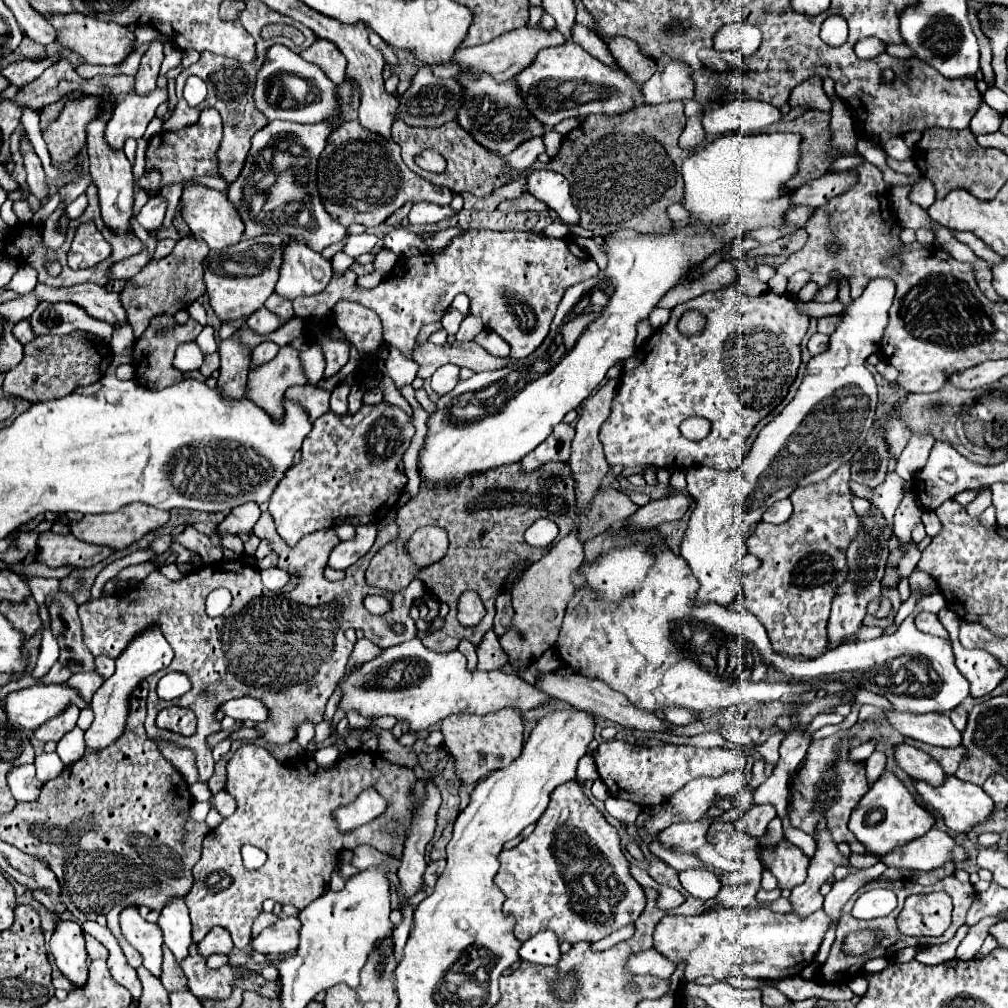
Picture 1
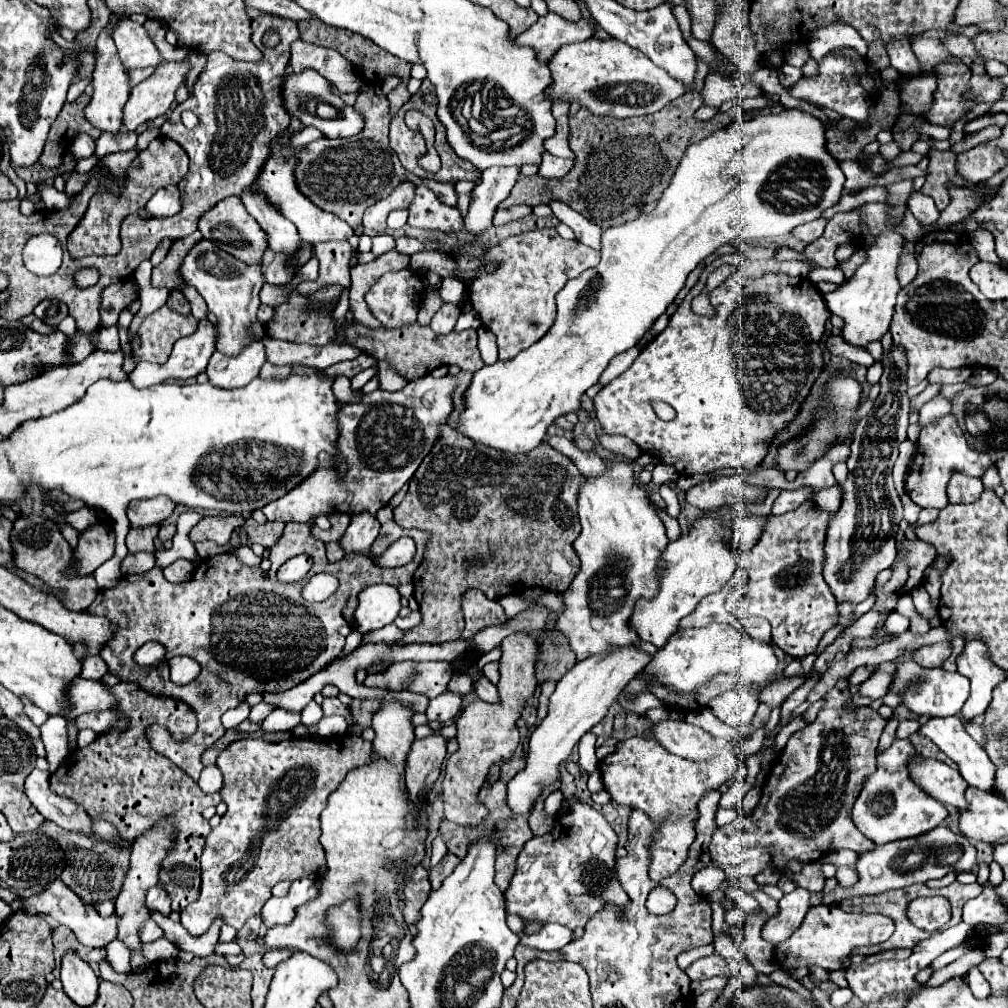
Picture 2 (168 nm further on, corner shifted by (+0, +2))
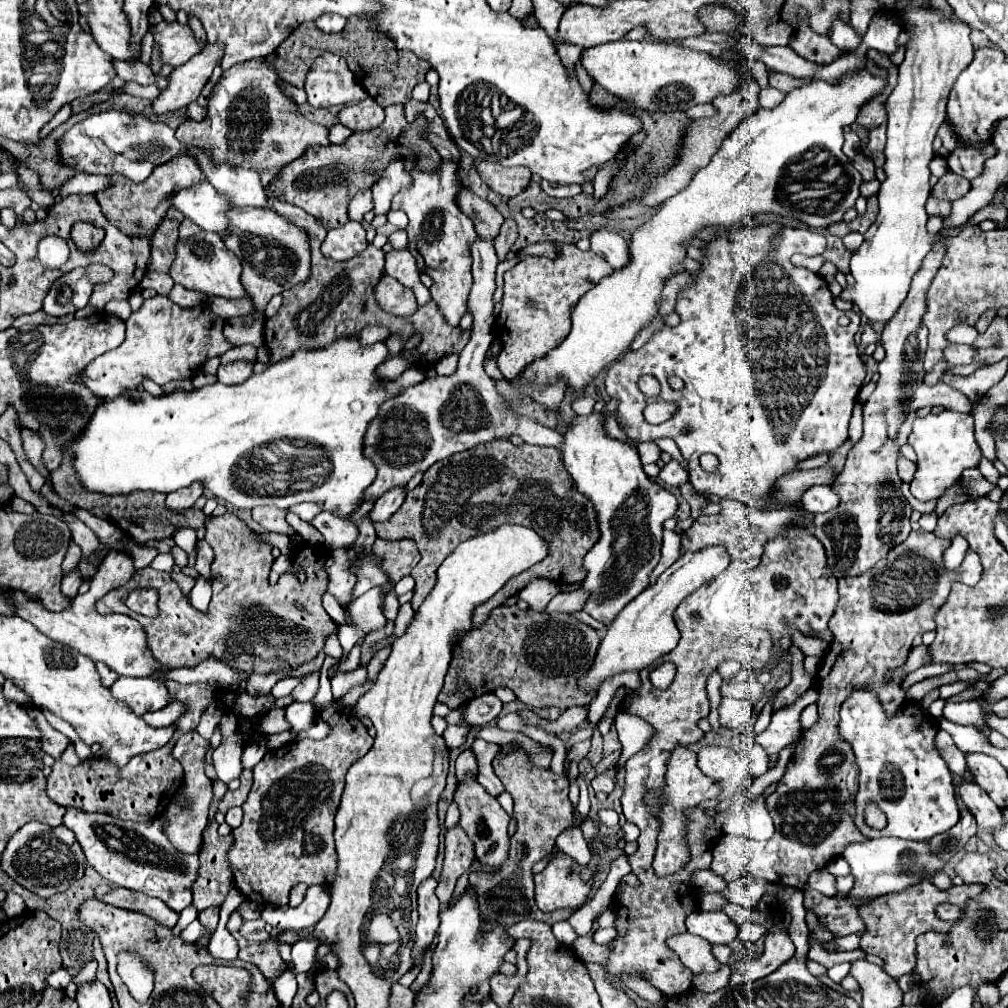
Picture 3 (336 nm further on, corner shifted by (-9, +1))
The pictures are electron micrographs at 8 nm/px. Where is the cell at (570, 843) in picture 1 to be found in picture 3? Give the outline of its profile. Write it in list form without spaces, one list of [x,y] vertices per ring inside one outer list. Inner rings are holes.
[[[556,854],[544,872],[534,874],[534,880],[534,898],[542,912],[582,906],[594,882],[590,868],[578,866],[566,854]]]

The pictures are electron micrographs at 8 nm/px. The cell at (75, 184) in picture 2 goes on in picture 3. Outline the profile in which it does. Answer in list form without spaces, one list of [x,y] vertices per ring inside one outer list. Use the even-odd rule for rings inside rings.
[[[174,158],[174,162],[166,162],[166,166],[158,166],[158,170],[154,170],[150,178],[146,178],[146,182],[142,184],[134,184],[128,178],[114,174],[112,176],[114,186],[104,192],[98,192],[96,198],[110,224],[114,224],[130,238],[146,238],[154,234],[158,224],[164,220],[168,208],[172,206],[172,196],[184,188],[198,184],[200,180],[202,180],[202,172],[198,170],[198,166],[194,166],[192,158]]]

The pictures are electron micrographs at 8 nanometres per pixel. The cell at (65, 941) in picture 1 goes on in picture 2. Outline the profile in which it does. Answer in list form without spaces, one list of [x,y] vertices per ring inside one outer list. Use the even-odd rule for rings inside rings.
[[[67,949],[61,959],[61,983],[63,991],[81,1007],[93,1005],[97,999],[99,977],[95,971],[85,963],[75,949]]]

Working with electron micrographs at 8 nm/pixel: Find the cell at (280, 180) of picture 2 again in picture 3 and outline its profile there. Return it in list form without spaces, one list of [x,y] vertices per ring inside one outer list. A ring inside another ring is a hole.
[[[338,124],[338,126],[332,126],[332,128],[330,128],[330,140],[332,140],[334,144],[344,142],[350,134],[352,134],[352,130],[346,130],[346,126],[342,126],[342,124]]]

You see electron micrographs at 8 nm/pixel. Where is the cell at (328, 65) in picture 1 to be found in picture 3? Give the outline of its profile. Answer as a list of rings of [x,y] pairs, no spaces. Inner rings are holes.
[[[322,54],[322,58],[314,62],[306,76],[304,90],[312,108],[330,108],[368,98],[366,90],[350,72],[346,60],[336,54]]]

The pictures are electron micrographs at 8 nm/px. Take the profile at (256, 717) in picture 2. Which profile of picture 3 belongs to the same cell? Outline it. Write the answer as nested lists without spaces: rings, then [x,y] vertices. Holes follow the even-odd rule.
[[[320,672],[306,674],[306,678],[292,692],[294,700],[298,700],[298,702],[310,702],[316,696],[316,692],[318,692],[318,680],[320,680]]]

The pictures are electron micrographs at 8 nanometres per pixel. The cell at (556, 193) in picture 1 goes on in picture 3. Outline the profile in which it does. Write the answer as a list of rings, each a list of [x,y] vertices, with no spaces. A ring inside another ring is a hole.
[[[596,230],[590,236],[590,244],[592,244],[592,252],[598,254],[600,258],[604,258],[614,270],[620,270],[630,262],[628,242],[614,232]]]

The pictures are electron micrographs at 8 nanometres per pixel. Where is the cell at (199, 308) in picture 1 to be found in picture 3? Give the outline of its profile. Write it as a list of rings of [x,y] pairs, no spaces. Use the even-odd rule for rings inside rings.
[[[240,316],[226,322],[226,338],[234,344],[252,344],[262,346],[262,326],[264,318],[252,318],[252,316]]]

